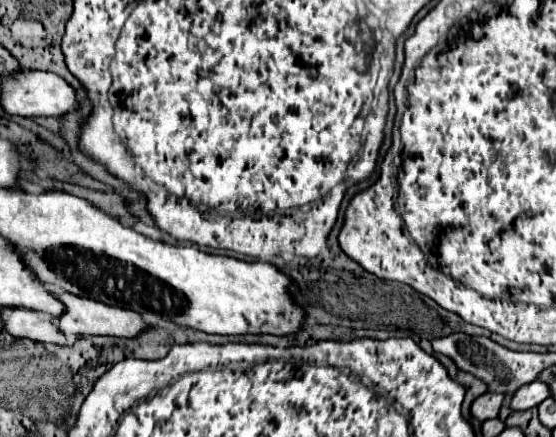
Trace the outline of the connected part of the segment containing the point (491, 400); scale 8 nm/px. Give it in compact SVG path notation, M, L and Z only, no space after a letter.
M483 393L481 397L477 397L471 405L471 415L479 421L487 421L487 419L495 419L499 415L499 409L505 401L505 393Z

